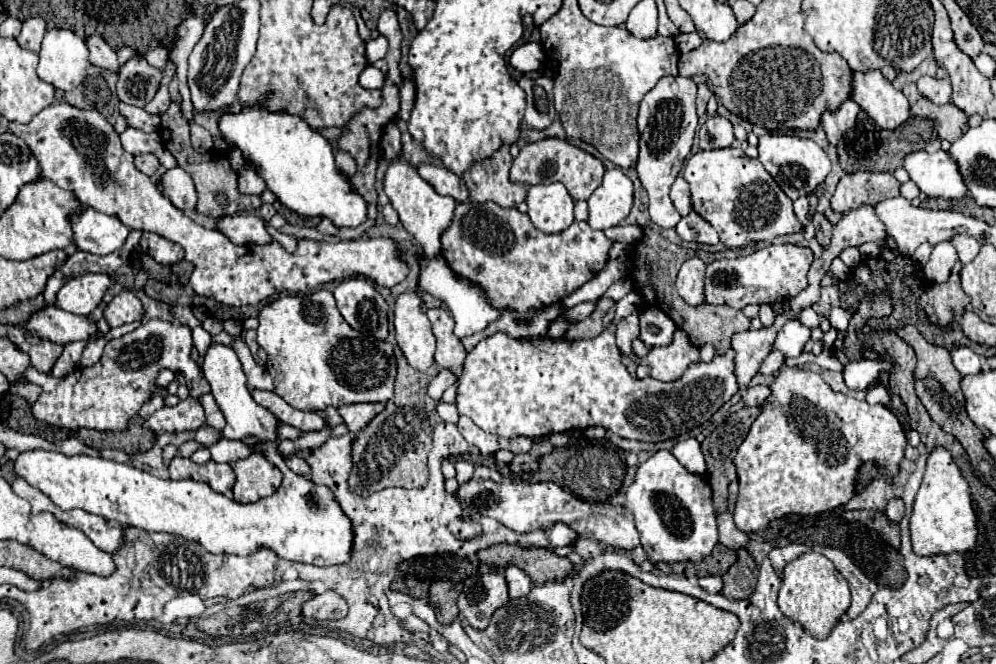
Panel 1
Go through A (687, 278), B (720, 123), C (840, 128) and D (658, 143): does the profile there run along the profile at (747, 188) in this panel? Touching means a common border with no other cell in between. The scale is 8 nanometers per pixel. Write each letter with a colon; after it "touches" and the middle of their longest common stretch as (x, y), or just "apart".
A: apart
B: touches (717, 148)
C: apart
D: touches (683, 165)

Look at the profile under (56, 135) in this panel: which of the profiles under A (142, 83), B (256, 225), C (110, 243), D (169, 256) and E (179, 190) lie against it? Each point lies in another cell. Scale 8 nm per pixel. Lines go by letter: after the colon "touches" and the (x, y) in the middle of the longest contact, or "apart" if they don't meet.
A: apart
B: touches (240, 244)
C: touches (108, 213)
D: touches (172, 241)
E: touches (172, 202)

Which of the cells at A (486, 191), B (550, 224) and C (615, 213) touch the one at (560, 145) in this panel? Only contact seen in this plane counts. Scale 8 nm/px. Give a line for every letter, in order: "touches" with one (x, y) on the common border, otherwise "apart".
A: touches (511, 180)
B: touches (554, 182)
C: touches (598, 186)

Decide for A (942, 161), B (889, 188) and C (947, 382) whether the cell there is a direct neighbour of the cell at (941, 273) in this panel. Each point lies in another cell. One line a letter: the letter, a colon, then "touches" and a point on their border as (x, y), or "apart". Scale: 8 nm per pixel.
A: apart
B: apart
C: apart

